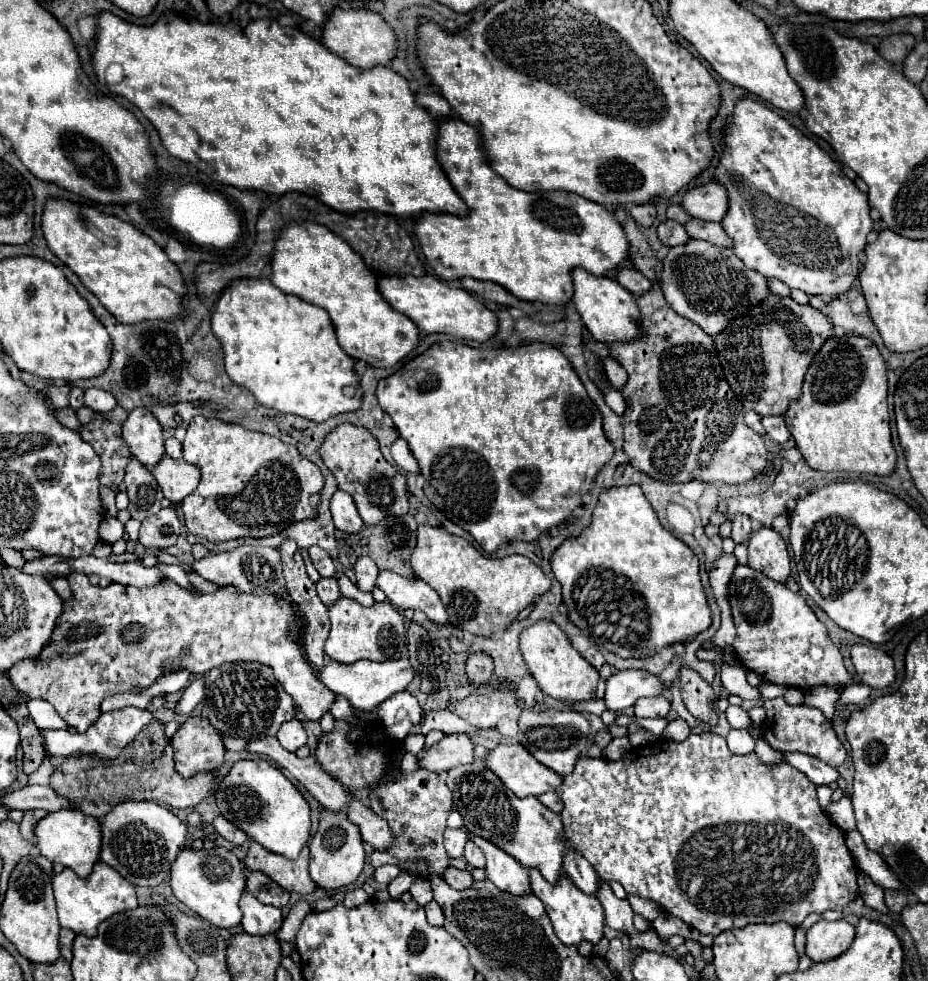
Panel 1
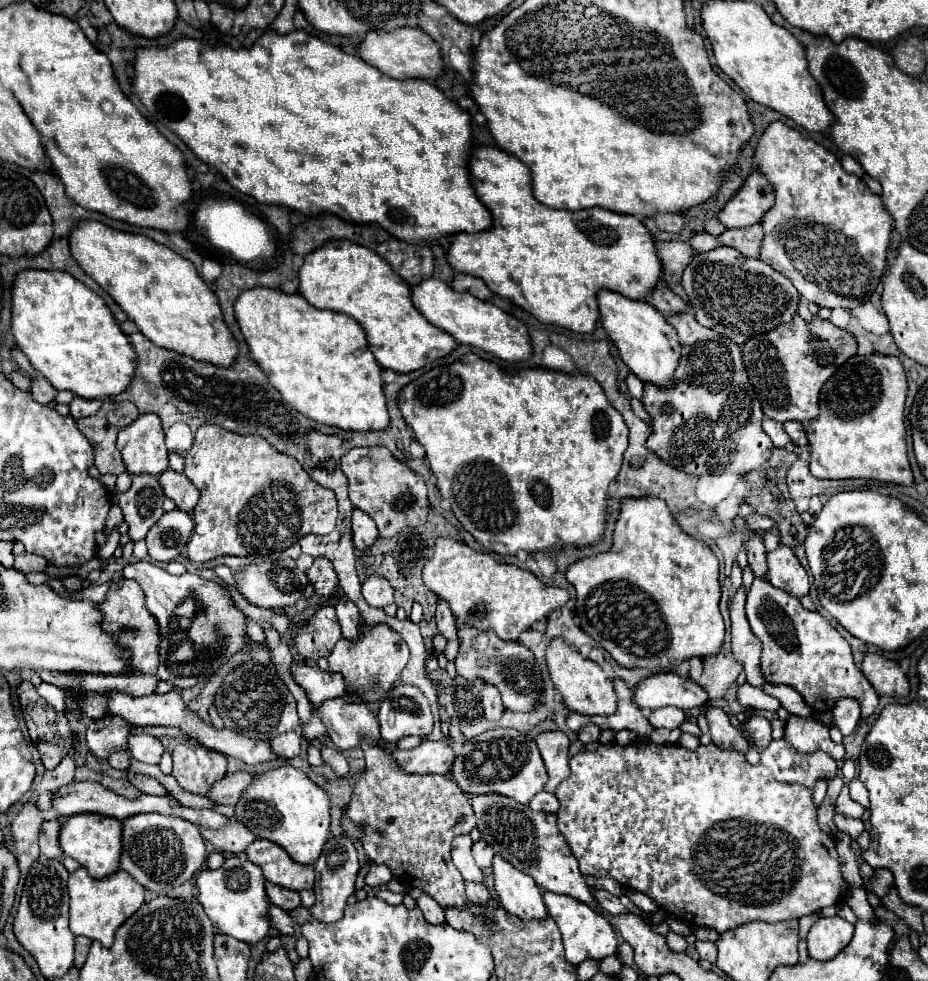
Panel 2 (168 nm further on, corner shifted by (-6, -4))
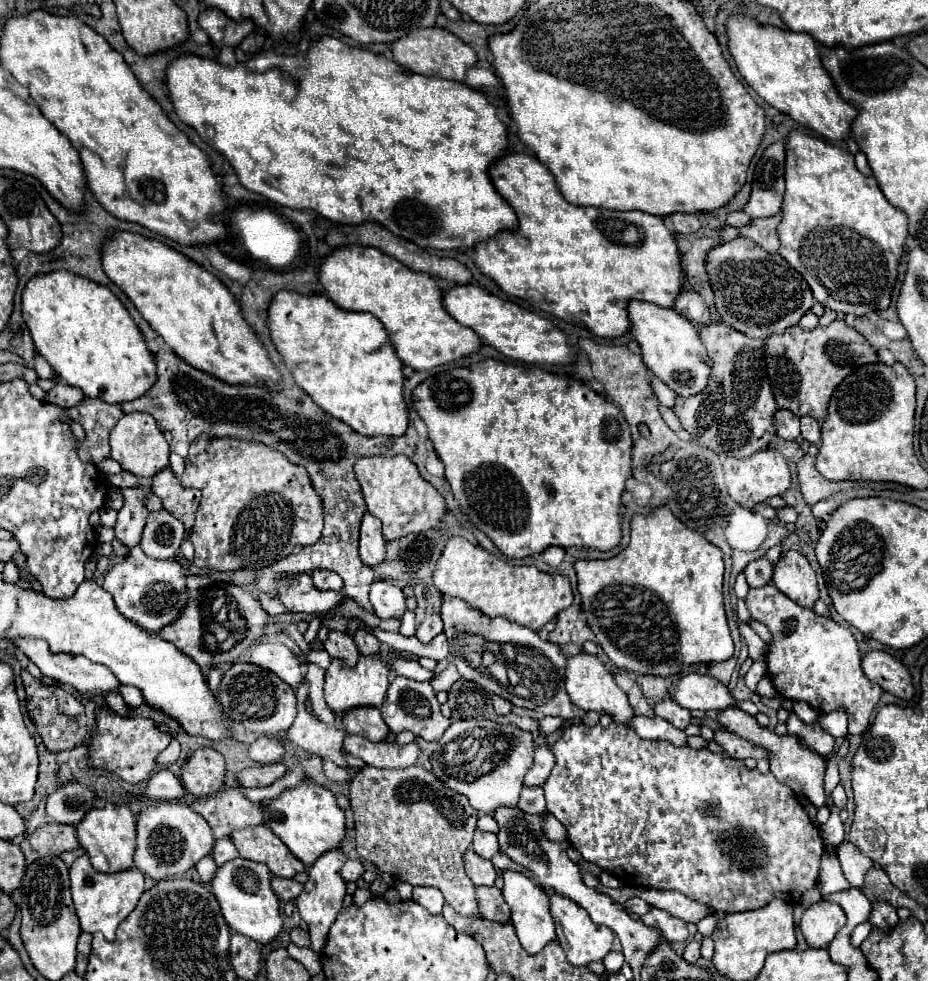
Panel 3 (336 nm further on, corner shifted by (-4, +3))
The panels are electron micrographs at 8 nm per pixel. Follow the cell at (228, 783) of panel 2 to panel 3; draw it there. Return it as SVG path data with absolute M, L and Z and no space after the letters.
M283 762L275 764L265 764L265 766L255 766L255 768L245 768L239 774L239 782L245 788L261 788L273 784L277 778L281 778L287 772L287 766Z

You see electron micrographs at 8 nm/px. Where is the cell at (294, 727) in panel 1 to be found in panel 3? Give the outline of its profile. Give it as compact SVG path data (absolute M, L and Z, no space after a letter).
M259 738L249 746L249 758L255 764L273 764L279 762L281 756L283 756L283 744L269 738Z

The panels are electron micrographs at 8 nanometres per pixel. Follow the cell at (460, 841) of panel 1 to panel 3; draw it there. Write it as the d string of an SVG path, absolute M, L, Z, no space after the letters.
M473 850L465 852L465 870L475 886L493 886L497 878L497 870L493 868L491 860L477 856Z

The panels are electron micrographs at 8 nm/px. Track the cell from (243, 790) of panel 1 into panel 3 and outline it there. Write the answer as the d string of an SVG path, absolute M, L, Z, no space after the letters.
M305 780L301 782L297 788L293 790L285 790L279 798L269 800L263 806L265 812L265 820L263 824L271 826L273 832L277 836L281 836L281 840L285 842L285 846L309 868L319 856L323 856L329 850L335 850L341 846L343 838L345 838L345 814L343 810L337 806L335 796L311 782Z

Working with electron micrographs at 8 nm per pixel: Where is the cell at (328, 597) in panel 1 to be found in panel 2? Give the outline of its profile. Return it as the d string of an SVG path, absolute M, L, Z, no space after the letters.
M337 597L337 605L335 605L335 611L337 611L337 619L341 623L341 631L347 639L357 639L357 623L361 619L357 607L353 603L349 603L349 599L345 597Z

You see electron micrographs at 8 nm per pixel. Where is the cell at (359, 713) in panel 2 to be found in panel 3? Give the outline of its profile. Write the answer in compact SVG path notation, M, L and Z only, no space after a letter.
M359 708L343 714L343 728L347 734L365 736L371 742L383 742L389 736L379 708Z

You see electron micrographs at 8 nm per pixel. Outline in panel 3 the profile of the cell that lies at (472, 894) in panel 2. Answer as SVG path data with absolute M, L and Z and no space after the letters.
M495 886L477 888L477 900L479 900L479 912L483 918L493 920L493 922L501 922L501 924L507 924L511 920L509 904L505 902L499 888L495 888Z

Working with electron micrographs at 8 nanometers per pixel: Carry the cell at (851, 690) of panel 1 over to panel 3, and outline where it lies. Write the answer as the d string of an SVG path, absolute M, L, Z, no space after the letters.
M841 708L835 712L829 712L829 714L821 714L819 724L833 738L845 738L847 736L847 714Z

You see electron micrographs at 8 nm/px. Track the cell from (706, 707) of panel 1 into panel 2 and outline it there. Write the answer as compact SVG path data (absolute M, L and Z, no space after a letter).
M705 705L705 717L707 717L707 723L709 723L709 733L711 733L711 739L717 747L721 749L737 749L737 751L747 751L747 739L741 735L741 731L731 725L727 713L723 709L717 709L717 707L711 707L711 705Z

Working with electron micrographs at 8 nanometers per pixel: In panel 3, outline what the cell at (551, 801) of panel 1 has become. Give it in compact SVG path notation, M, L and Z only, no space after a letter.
M523 788L517 806L527 814L535 814L537 810L545 810L543 790L541 788Z

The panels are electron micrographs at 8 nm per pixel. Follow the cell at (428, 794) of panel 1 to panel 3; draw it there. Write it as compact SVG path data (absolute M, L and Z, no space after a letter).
M367 766L359 770L351 782L349 790L351 810L355 812L355 832L357 832L357 854L361 860L371 862L379 872L387 872L393 880L409 882L411 886L427 884L443 892L443 898L459 914L471 916L477 912L475 886L463 870L463 854L471 848L473 832L477 828L477 812L471 808L465 796L451 792L445 784L435 780L435 774L411 766L403 772L385 772L381 768Z

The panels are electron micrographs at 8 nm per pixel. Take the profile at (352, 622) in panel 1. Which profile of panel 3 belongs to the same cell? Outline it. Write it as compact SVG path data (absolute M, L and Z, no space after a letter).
M359 656L355 668L349 668L347 664L343 664L343 660L333 660L325 672L325 702L339 716L349 712L351 708L379 708L387 696L389 674L389 666L381 656Z

